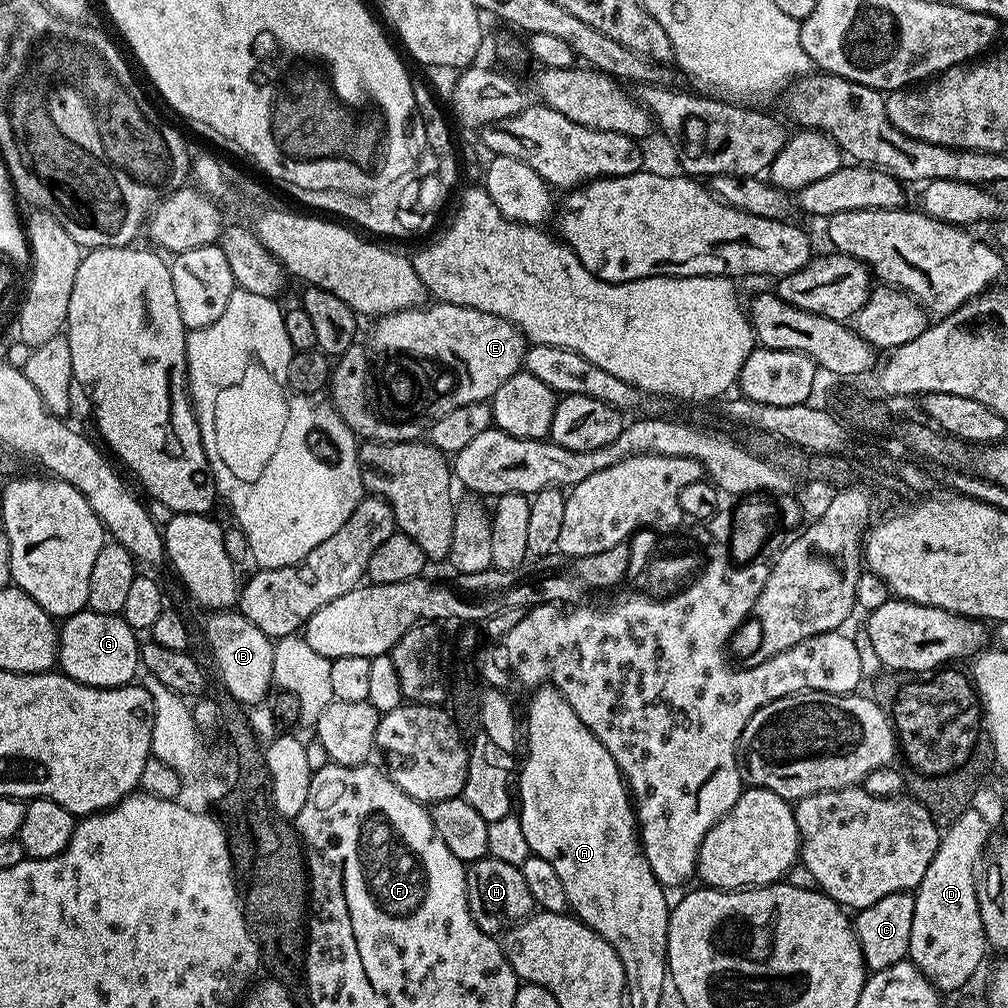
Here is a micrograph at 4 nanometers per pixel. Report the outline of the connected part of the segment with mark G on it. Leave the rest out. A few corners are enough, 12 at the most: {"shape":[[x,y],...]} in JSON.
{"shape":[[122,616],[63,617],[59,671],[118,688],[139,671],[140,640]]}

